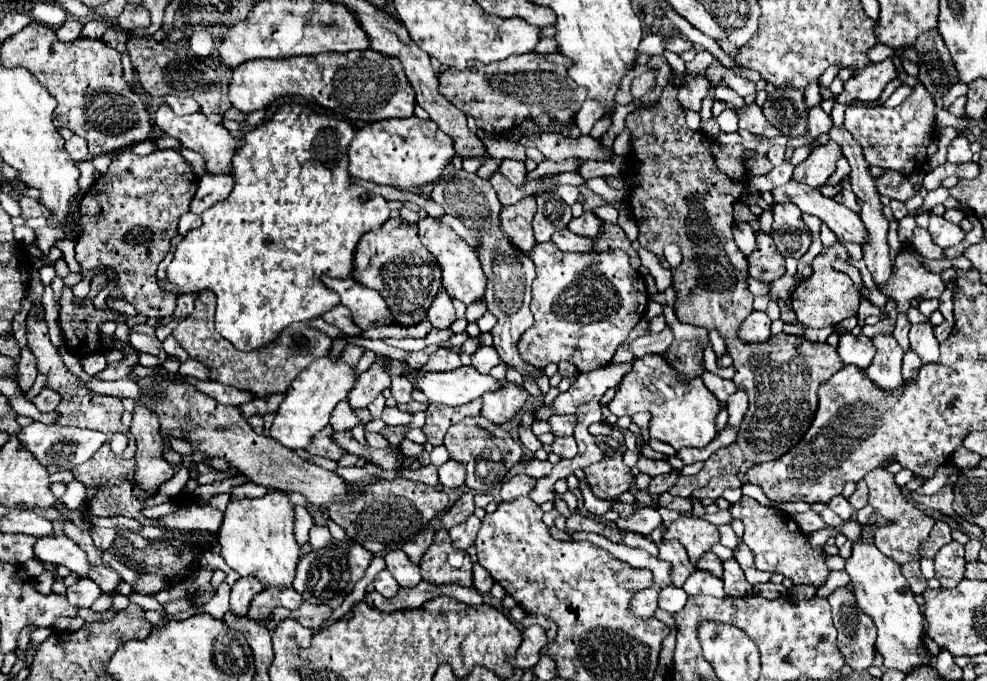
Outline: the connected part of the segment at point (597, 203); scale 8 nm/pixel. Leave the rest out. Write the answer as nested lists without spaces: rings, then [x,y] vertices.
[[[582,185],[579,187],[580,193],[584,196],[585,201],[583,205],[584,211],[591,211],[595,209],[595,207],[601,207],[601,205],[607,205],[607,201],[601,197],[601,195],[597,195],[591,190],[589,190],[586,186]]]

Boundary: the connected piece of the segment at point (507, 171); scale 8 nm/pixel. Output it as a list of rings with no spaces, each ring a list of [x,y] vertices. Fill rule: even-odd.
[[[503,159],[499,171],[515,185],[515,187],[523,187],[525,185],[525,177],[527,177],[527,169],[523,165],[523,161],[511,161],[511,159]]]

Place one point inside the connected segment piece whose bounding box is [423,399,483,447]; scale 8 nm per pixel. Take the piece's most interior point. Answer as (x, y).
(440, 417)

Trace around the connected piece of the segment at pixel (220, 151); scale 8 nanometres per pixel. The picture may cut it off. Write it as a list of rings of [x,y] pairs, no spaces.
[[[161,105],[157,109],[157,113],[155,113],[155,125],[163,133],[175,137],[183,147],[187,147],[187,149],[203,155],[209,171],[221,171],[221,169],[227,169],[229,167],[229,173],[231,173],[231,157],[233,157],[233,153],[237,149],[237,141],[235,141],[235,137],[223,125],[211,123],[203,113],[193,113],[193,115],[179,117],[167,105]]]

